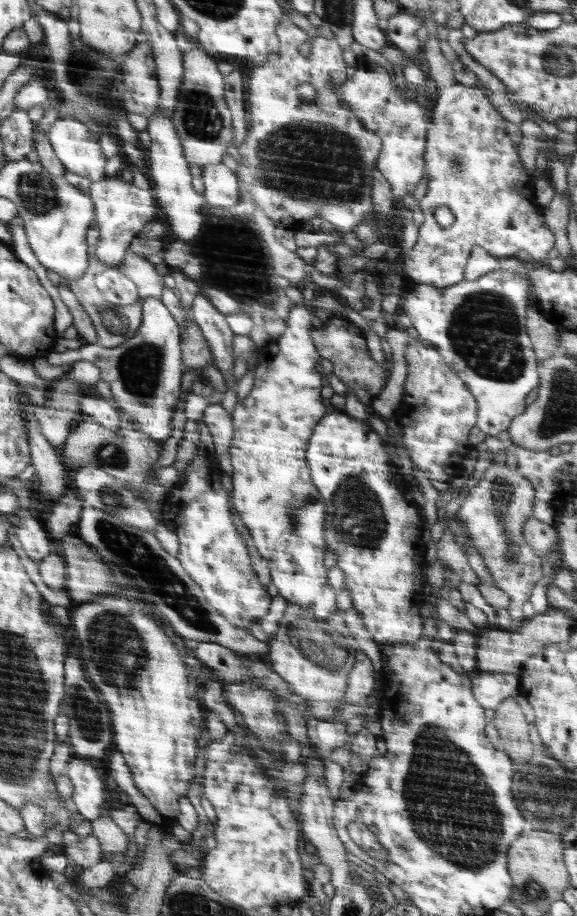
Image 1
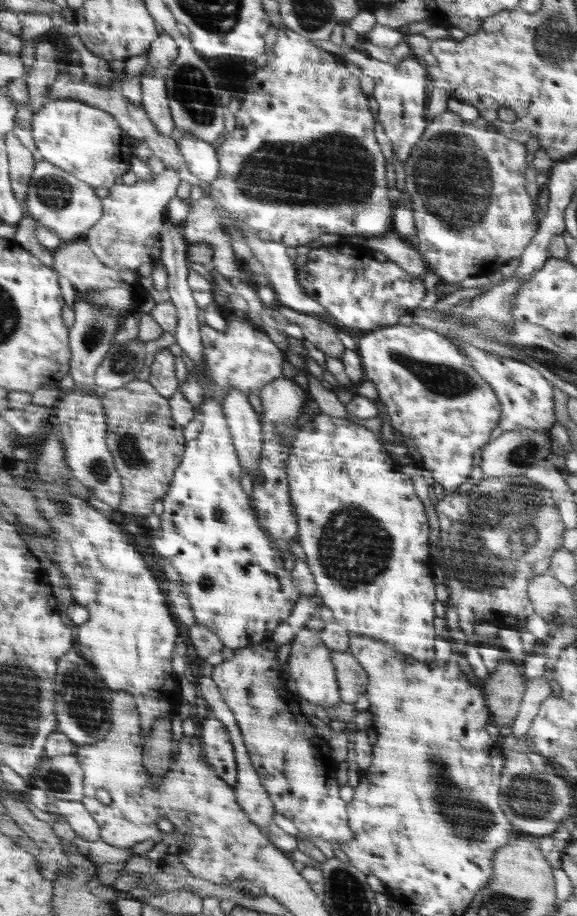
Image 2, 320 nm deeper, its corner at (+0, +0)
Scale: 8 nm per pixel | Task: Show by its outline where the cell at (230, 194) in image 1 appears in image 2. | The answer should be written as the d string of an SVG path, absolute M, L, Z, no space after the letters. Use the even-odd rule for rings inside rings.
M190 133L178 134L177 145L190 172L209 183L220 176L217 149Z

